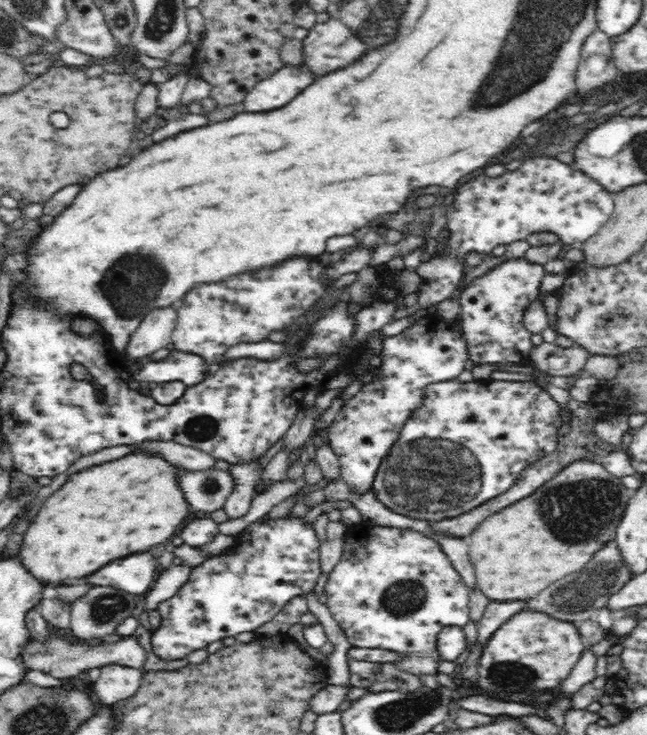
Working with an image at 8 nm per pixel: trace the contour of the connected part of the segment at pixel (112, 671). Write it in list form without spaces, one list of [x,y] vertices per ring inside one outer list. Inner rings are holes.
[[[119,664],[102,666],[99,678],[93,683],[94,694],[108,706],[129,699],[140,688],[144,671]]]

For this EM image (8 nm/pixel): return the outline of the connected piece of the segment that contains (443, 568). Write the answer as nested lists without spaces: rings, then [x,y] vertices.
[[[361,522],[352,527],[346,528],[345,544],[343,546],[344,556],[336,564],[334,570],[329,573],[328,581],[325,585],[327,596],[327,607],[330,609],[336,622],[342,627],[344,634],[348,637],[351,647],[358,648],[382,648],[383,650],[392,650],[400,653],[400,662],[392,662],[398,669],[410,674],[420,676],[421,674],[438,674],[438,662],[442,661],[436,651],[436,637],[444,626],[466,626],[470,622],[470,609],[468,608],[470,590],[462,577],[457,573],[447,554],[441,549],[441,546],[431,538],[424,536],[421,532],[412,529],[403,529],[396,527],[383,527],[375,525],[372,522]]]

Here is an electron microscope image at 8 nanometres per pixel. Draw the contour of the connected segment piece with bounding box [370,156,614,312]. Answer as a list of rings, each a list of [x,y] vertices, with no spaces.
[[[556,157],[525,158],[518,170],[506,171],[497,177],[482,174],[456,188],[453,203],[446,207],[444,231],[434,242],[408,234],[400,242],[380,244],[372,252],[370,266],[376,268],[396,256],[410,254],[418,246],[427,244],[430,247],[415,269],[418,273],[418,312],[426,312],[426,308],[442,300],[459,296],[466,276],[470,276],[471,266],[466,262],[466,254],[486,255],[494,252],[494,248],[510,248],[510,244],[527,240],[534,232],[551,232],[558,236],[561,244],[577,246],[594,236],[614,212],[611,192],[574,165],[564,164]]]

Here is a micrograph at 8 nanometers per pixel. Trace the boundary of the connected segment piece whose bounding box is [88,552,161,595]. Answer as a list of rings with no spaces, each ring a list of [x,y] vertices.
[[[140,552],[114,560],[114,564],[102,568],[98,576],[90,576],[88,582],[138,595],[148,591],[152,582],[161,581],[157,570],[156,558],[148,552]]]

